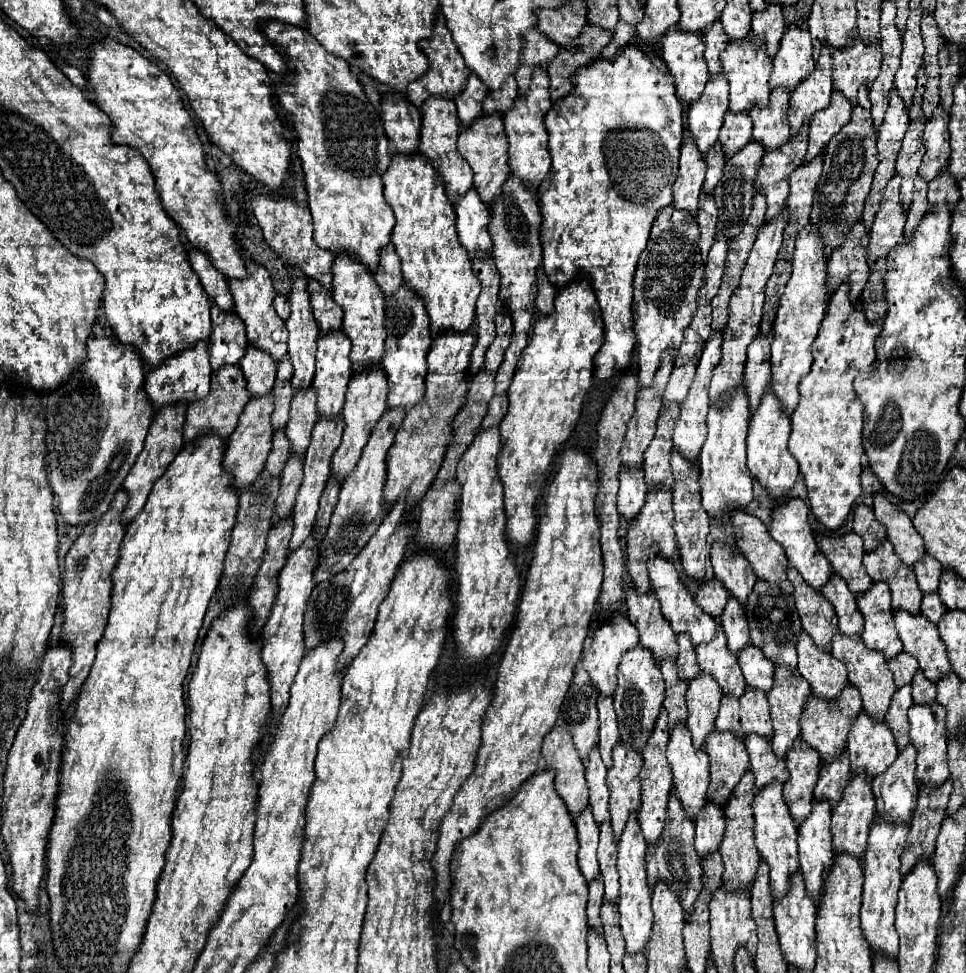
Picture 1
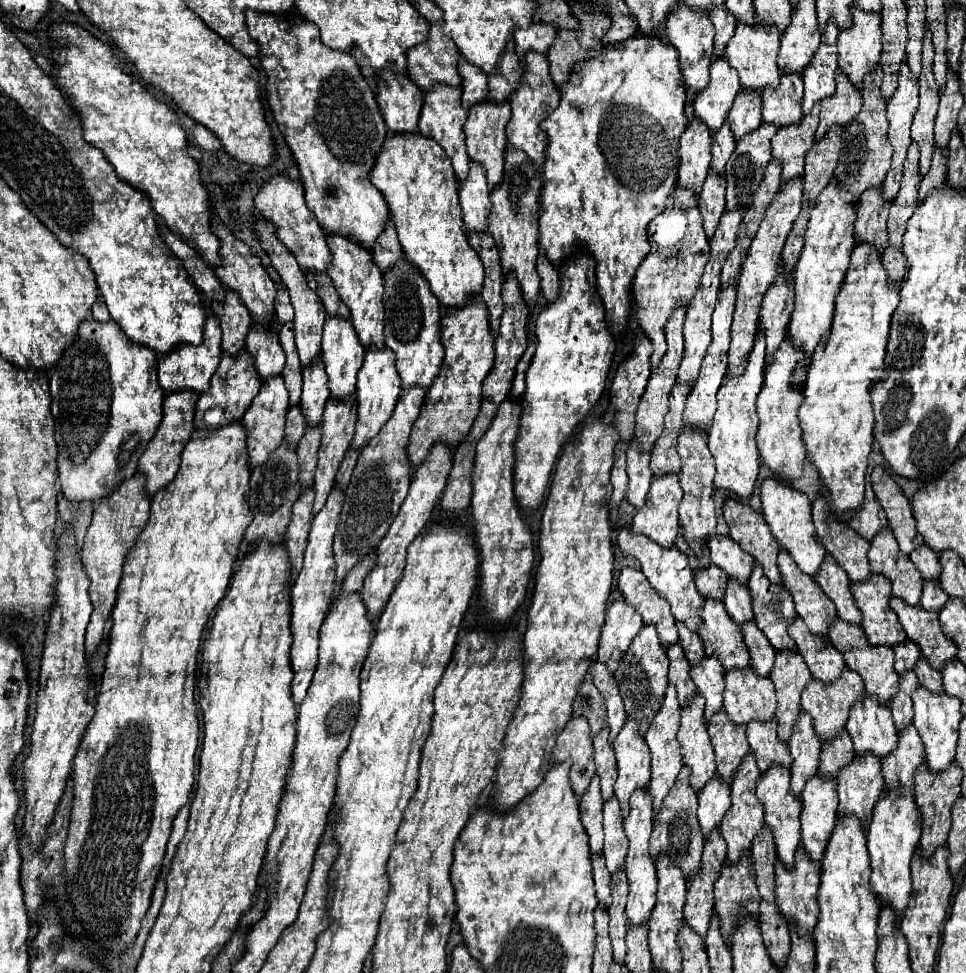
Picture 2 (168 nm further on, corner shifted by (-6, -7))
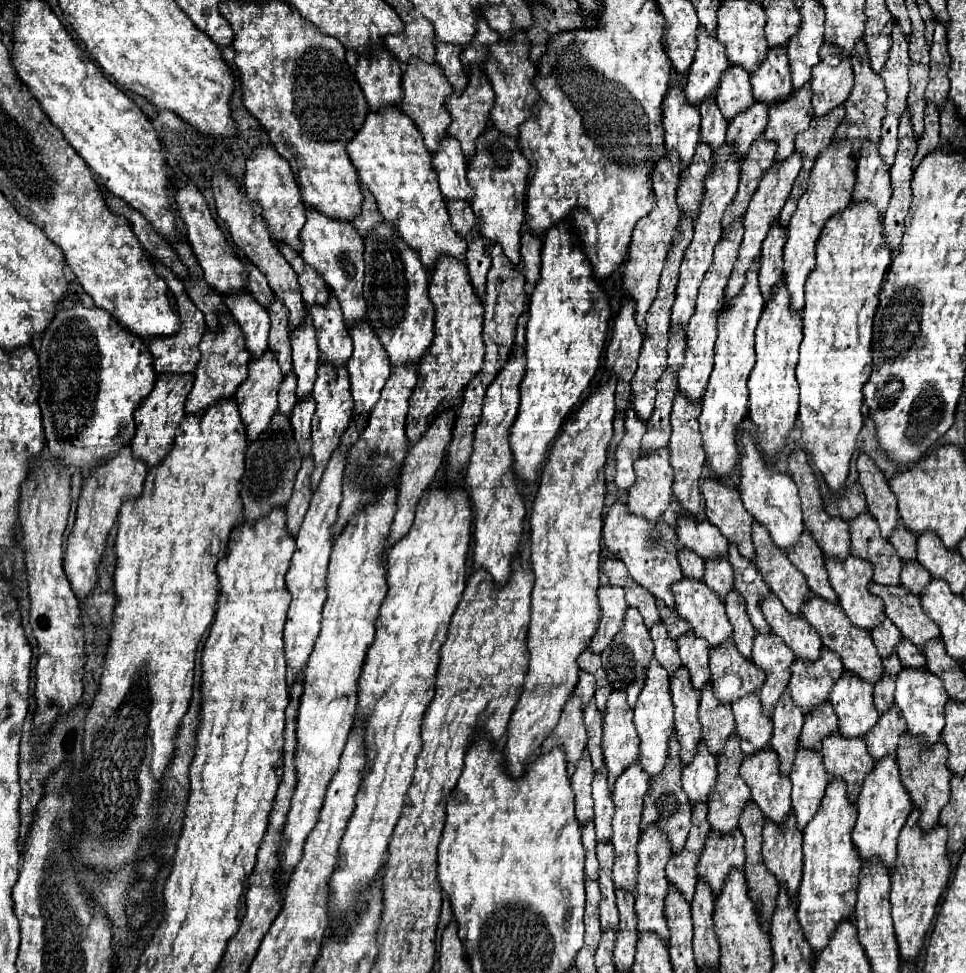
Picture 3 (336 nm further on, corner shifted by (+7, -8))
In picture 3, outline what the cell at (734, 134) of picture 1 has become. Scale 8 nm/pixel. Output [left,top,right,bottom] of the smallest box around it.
[716,68,754,122]

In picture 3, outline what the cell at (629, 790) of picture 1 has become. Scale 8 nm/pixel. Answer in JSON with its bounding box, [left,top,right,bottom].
[602,692,638,788]

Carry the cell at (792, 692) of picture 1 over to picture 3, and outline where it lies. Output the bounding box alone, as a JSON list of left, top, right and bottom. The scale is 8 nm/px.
[752,634,796,716]

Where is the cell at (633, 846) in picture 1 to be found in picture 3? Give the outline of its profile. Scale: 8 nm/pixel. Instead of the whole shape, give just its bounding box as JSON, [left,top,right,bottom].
[612,764,650,892]

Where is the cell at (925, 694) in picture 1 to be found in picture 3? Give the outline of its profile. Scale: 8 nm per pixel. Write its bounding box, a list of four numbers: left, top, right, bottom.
[898,638,926,668]

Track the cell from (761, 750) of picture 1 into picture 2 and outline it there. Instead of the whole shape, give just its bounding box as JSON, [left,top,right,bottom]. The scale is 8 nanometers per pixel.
[747,719,791,771]

